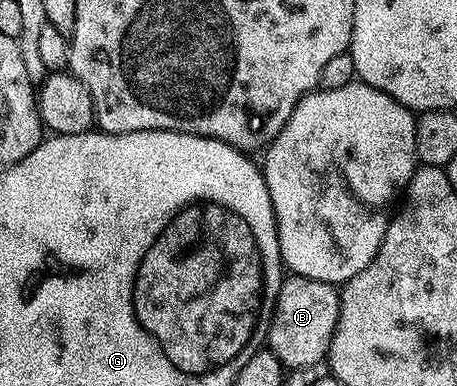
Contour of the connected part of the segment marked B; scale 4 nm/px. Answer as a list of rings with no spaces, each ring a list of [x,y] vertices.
[[[298,276],[284,277],[275,297],[275,310],[267,328],[266,349],[271,350],[284,367],[315,366],[327,356],[328,344],[339,315],[339,290],[330,282],[318,282]]]

